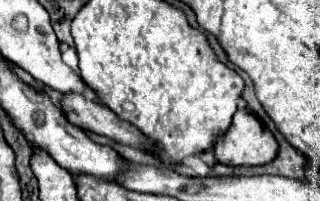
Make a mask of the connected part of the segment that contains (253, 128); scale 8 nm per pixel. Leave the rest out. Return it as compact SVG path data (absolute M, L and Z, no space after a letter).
M248 109L236 111L230 129L214 145L216 161L232 167L266 165L276 153L278 143L274 135Z

